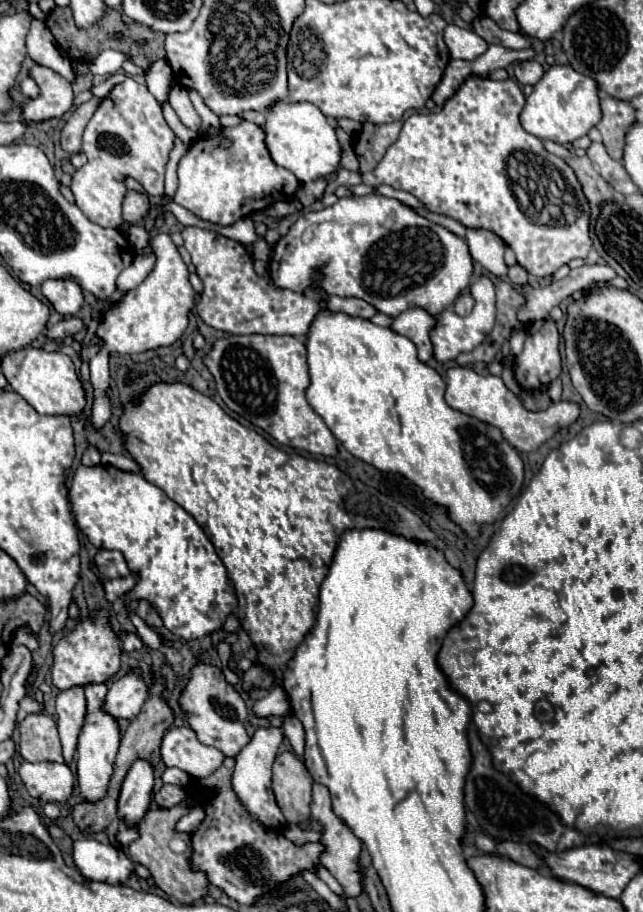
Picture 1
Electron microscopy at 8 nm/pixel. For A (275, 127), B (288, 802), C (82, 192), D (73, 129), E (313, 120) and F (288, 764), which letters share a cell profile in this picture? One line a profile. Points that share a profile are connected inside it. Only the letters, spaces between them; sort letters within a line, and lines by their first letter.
A E
B F
C
D

